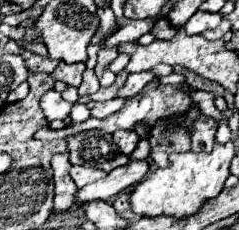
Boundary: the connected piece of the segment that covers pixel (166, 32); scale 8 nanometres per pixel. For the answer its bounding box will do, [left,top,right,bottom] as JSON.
[151,17,179,39]

